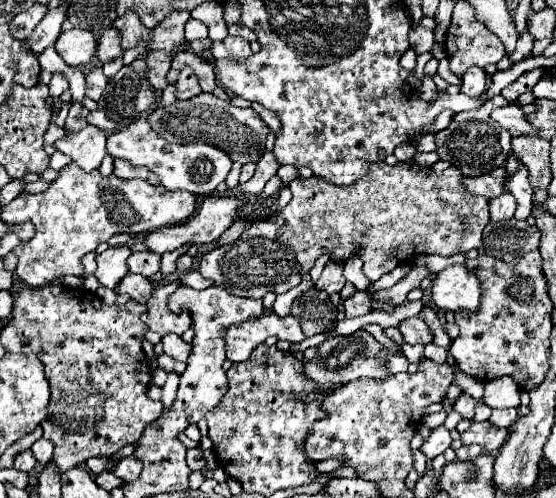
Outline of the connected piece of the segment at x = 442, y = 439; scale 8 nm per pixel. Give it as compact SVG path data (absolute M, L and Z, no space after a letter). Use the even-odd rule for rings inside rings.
M440 425L440 427L432 429L432 433L430 433L428 441L420 447L420 451L426 455L426 459L428 459L428 461L432 461L434 457L442 455L442 453L450 447L450 443L452 443L452 437L450 437L448 429L446 429L444 425Z

